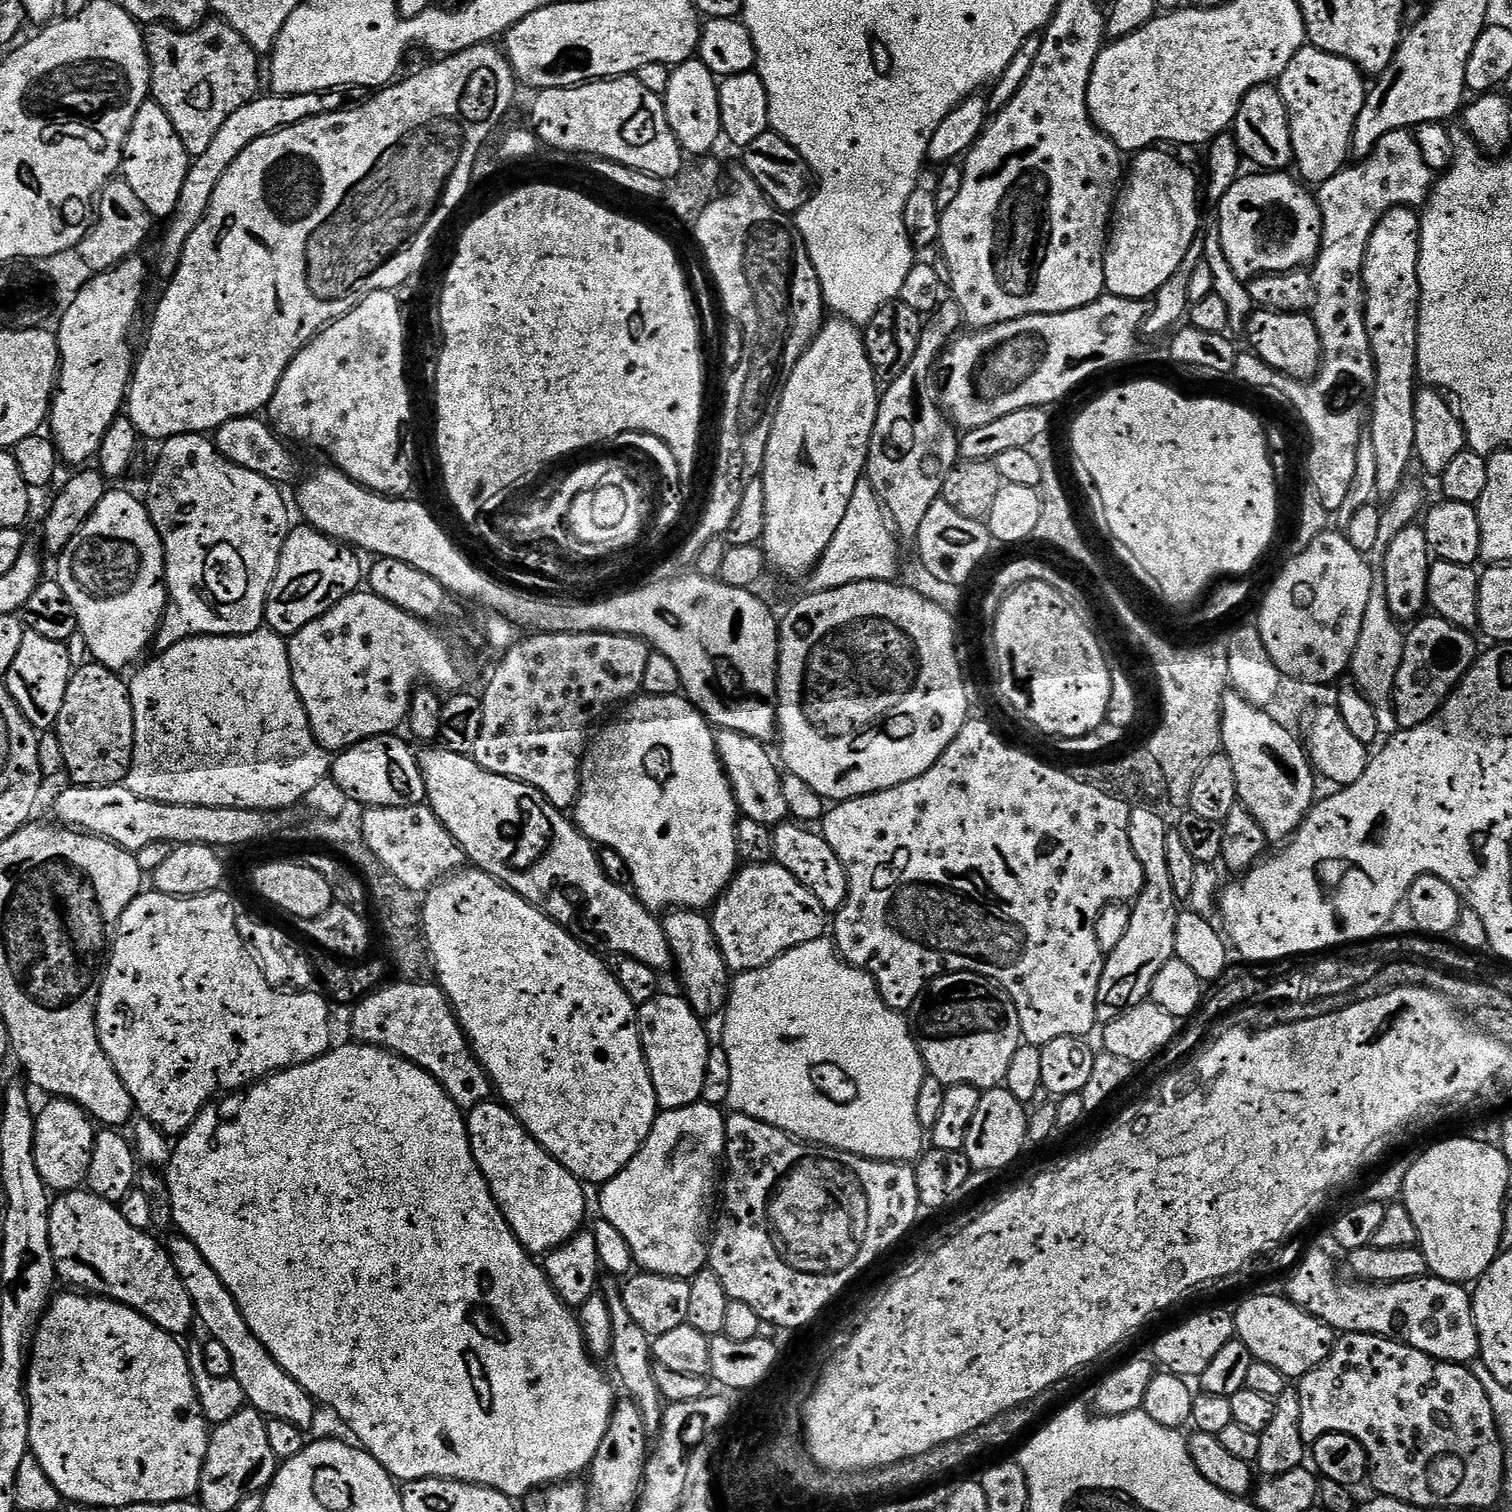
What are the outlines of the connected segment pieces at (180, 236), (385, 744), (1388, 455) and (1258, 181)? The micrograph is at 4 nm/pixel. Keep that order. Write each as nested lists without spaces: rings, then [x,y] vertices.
[[[342,86],[341,88],[331,88],[321,92],[311,92],[310,94],[294,94],[293,96],[278,96],[275,94],[257,94],[246,106],[234,110],[226,122],[218,129],[218,134],[214,134],[210,141],[210,147],[200,156],[195,157],[189,163],[186,183],[182,185],[182,194],[178,197],[178,206],[172,216],[167,217],[164,228],[164,237],[160,240],[160,257],[156,260],[156,268],[164,275],[164,278],[171,278],[180,264],[180,259],[184,253],[186,242],[190,234],[202,222],[206,210],[210,206],[210,198],[214,198],[214,190],[218,182],[222,182],[222,174],[230,170],[230,162],[250,146],[258,138],[266,138],[283,128],[294,126],[298,122],[306,122],[310,118],[318,118],[322,114],[331,112],[343,112],[345,108],[355,108],[357,104],[364,103],[369,99],[370,92],[367,88],[355,88],[354,86]]]
[[[389,734],[363,740],[344,749],[331,761],[330,776],[345,791],[349,801],[356,803],[357,800],[358,803],[364,804],[363,806],[368,808],[405,808],[425,803],[424,778],[417,753],[408,749],[409,741],[407,739],[405,739],[406,741],[399,740],[398,737],[399,735]]]
[[[1391,208],[1374,226],[1364,255],[1362,287],[1364,289],[1364,320],[1368,331],[1370,350],[1376,364],[1376,390],[1370,403],[1370,433],[1374,440],[1375,465],[1378,466],[1376,491],[1391,498],[1404,487],[1408,467],[1414,464],[1416,454],[1416,394],[1418,373],[1418,318],[1420,317],[1420,283],[1418,258],[1420,257],[1420,216],[1411,208]]]
[[[1267,170],[1256,175],[1260,176],[1241,175],[1240,179],[1234,182],[1234,186],[1218,201],[1222,250],[1234,274],[1238,274],[1245,282],[1258,276],[1271,276],[1273,272],[1294,272],[1311,265],[1320,254],[1324,225],[1319,199],[1313,193],[1311,196],[1307,192],[1309,189],[1295,175]]]

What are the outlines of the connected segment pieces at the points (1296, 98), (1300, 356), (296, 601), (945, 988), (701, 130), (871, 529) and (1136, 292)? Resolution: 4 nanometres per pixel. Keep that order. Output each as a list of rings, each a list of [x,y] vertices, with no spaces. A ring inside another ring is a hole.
[[[1305,46],[1286,66],[1278,87],[1290,118],[1292,154],[1295,167],[1300,167],[1299,179],[1312,186],[1322,185],[1349,163],[1352,135],[1366,95],[1366,77],[1354,62]]]
[[[1256,310],[1246,325],[1247,336],[1247,347],[1276,372],[1303,382],[1319,374],[1323,346],[1311,315],[1300,310]]]
[[[293,527],[284,539],[278,570],[268,595],[268,607],[264,609],[267,627],[285,638],[291,638],[295,632],[302,630],[302,626],[314,622],[319,616],[325,616],[335,604],[352,595],[362,584],[362,568],[360,572],[359,560],[361,557],[351,547],[345,546],[339,540],[333,540],[314,527],[303,527]]]
[[[949,972],[943,976],[937,976],[926,989],[926,995],[923,997],[922,1005],[924,1009],[920,1012],[916,1024],[914,1020],[914,1035],[916,1037],[916,1045],[920,1048],[920,1057],[924,1060],[924,1067],[928,1076],[938,1078],[938,1082],[942,1082],[945,1086],[953,1084],[969,1084],[981,1090],[1001,1087],[1008,1079],[1008,1071],[1014,1062],[1014,1054],[1018,1054],[1022,1043],[1020,1035],[1020,1019],[1018,1018],[1018,1010],[1014,1006],[1014,1002],[1010,998],[1010,994],[1006,989],[994,983],[990,978],[979,976],[973,972]]]
[[[698,58],[687,60],[672,68],[670,86],[666,86],[662,99],[670,130],[674,130],[674,138],[689,157],[707,157],[711,153],[708,151],[716,143],[721,143],[722,118],[718,106],[719,93],[718,77]]]
[[[861,478],[858,486],[854,486],[854,498],[850,498],[850,506],[846,506],[846,518],[842,518],[838,534],[834,534],[830,546],[826,546],[824,557],[807,577],[807,591],[825,592],[867,580],[895,581],[896,571],[900,568],[899,546],[897,533],[890,527],[884,505],[867,479]]]
[[[1153,146],[1135,153],[1133,160],[1136,161],[1133,164],[1131,161],[1126,187],[1114,208],[1108,246],[1104,253],[1104,286],[1111,295],[1119,296],[1125,302],[1155,297],[1159,288],[1178,270],[1186,250],[1201,231],[1200,208],[1196,205],[1196,176],[1182,161],[1175,160],[1164,151],[1168,150]]]

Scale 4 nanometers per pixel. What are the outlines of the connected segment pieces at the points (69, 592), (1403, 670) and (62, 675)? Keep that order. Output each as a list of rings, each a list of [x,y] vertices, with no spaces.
[[[105,491],[94,514],[90,514],[82,530],[74,534],[57,560],[60,561],[56,564],[54,578],[62,590],[66,590],[66,598],[74,605],[74,614],[78,614],[79,631],[86,638],[89,657],[113,670],[128,668],[135,660],[143,661],[144,651],[153,647],[160,632],[164,611],[170,608],[168,583],[164,580],[164,547],[145,501],[128,492]]]
[[[1425,615],[1411,628],[1412,633],[1408,632],[1404,637],[1404,653],[1394,693],[1396,723],[1401,729],[1413,728],[1431,718],[1472,669],[1478,655],[1478,647],[1472,641],[1473,633],[1446,622],[1441,616]]]
[[[25,631],[22,647],[10,666],[6,683],[8,693],[32,727],[37,730],[55,729],[58,714],[62,714],[62,702],[66,702],[66,686],[74,671],[74,657],[65,641],[46,638],[37,632]]]

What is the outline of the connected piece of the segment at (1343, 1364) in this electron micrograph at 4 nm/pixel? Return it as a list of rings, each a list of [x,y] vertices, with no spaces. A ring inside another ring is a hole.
[[[1346,1332],[1337,1339],[1332,1352],[1312,1372],[1307,1372],[1299,1381],[1300,1426],[1305,1433],[1320,1434],[1326,1432],[1345,1432],[1350,1438],[1358,1438],[1368,1455],[1370,1484],[1382,1496],[1389,1496],[1407,1504],[1428,1508],[1492,1508],[1504,1496],[1504,1441],[1500,1439],[1500,1430],[1496,1426],[1494,1410],[1490,1398],[1478,1378],[1474,1378],[1471,1367],[1462,1364],[1445,1364],[1432,1356],[1414,1350],[1409,1344],[1398,1340],[1387,1340],[1384,1336],[1367,1336],[1364,1332]]]

